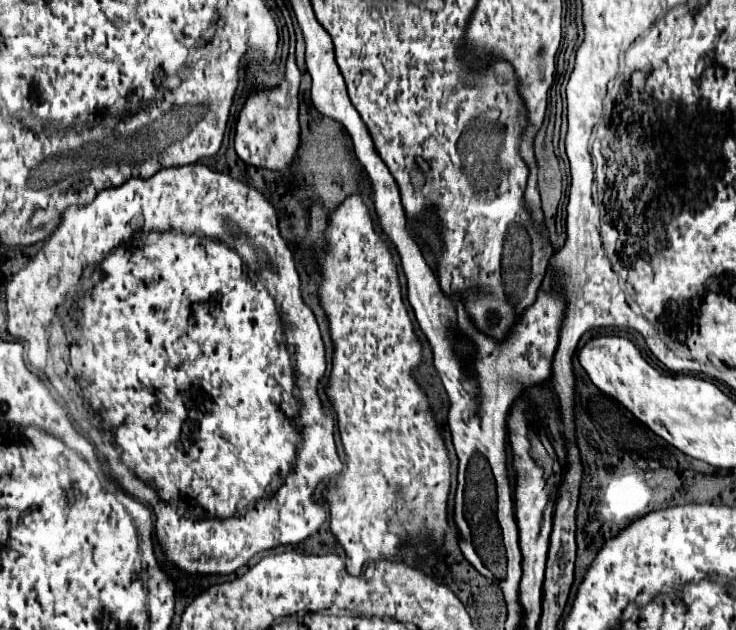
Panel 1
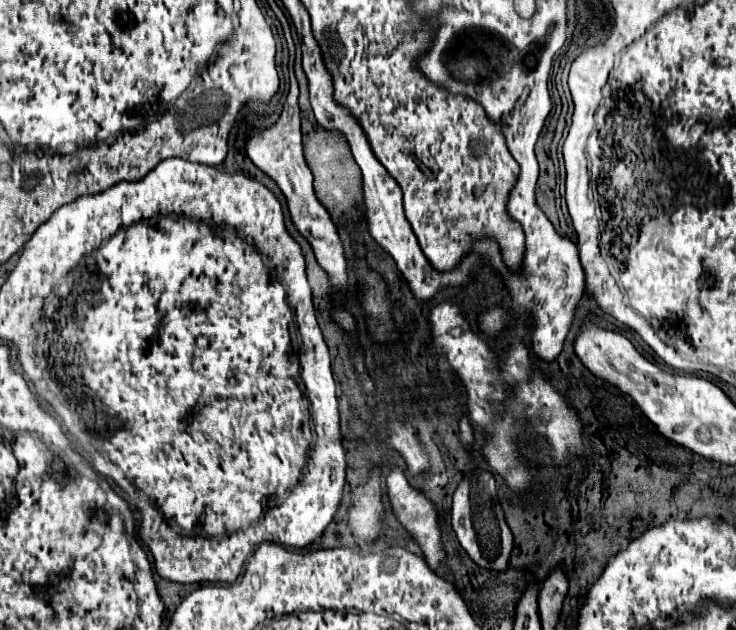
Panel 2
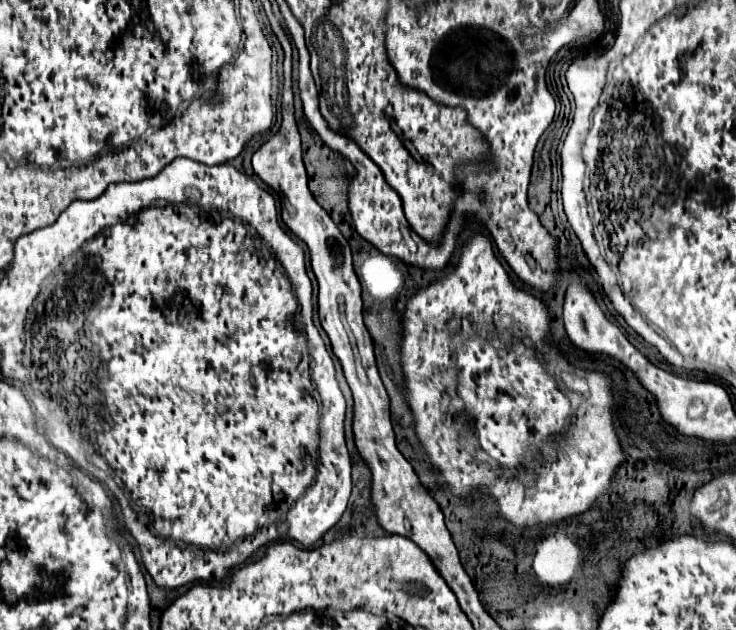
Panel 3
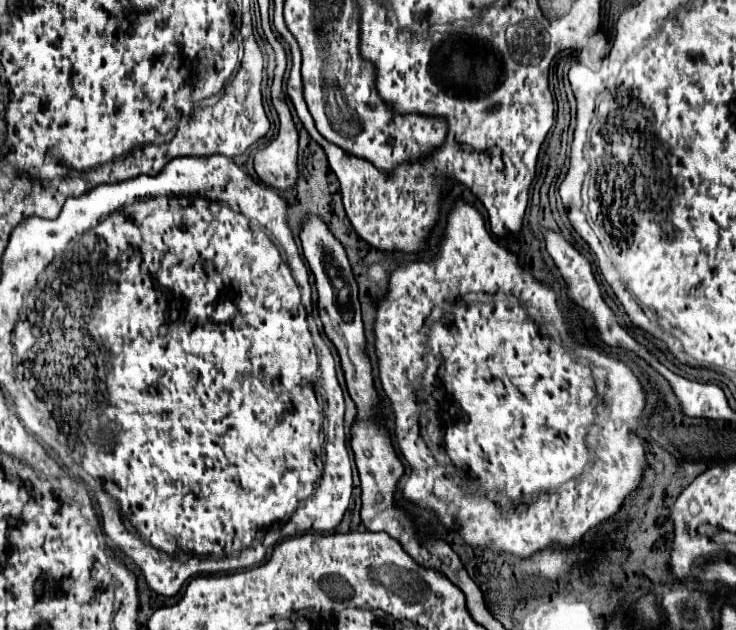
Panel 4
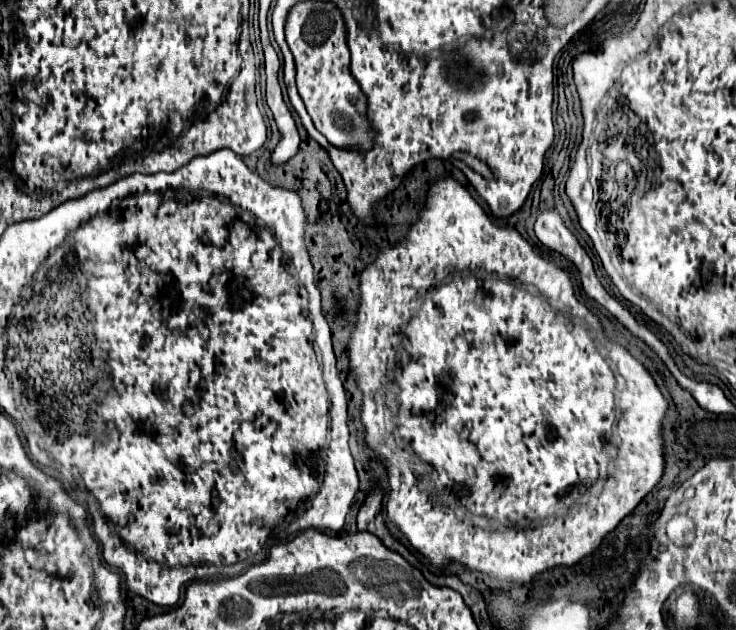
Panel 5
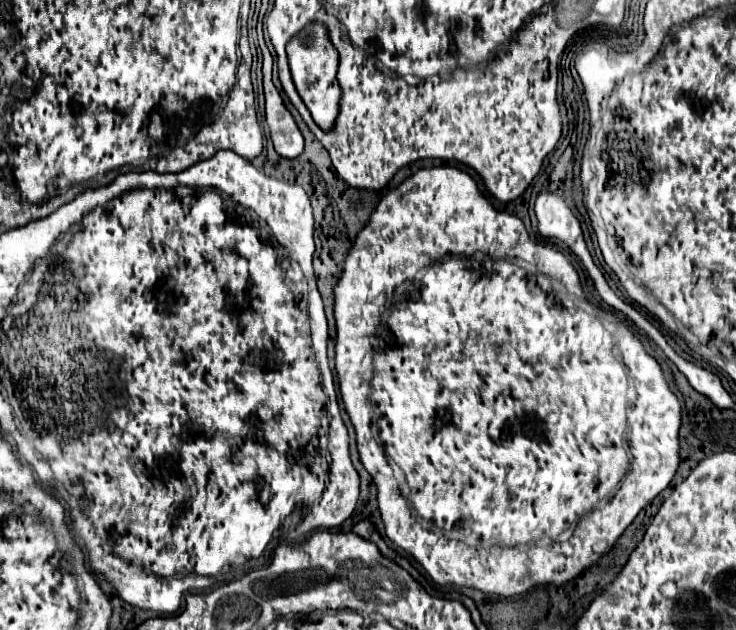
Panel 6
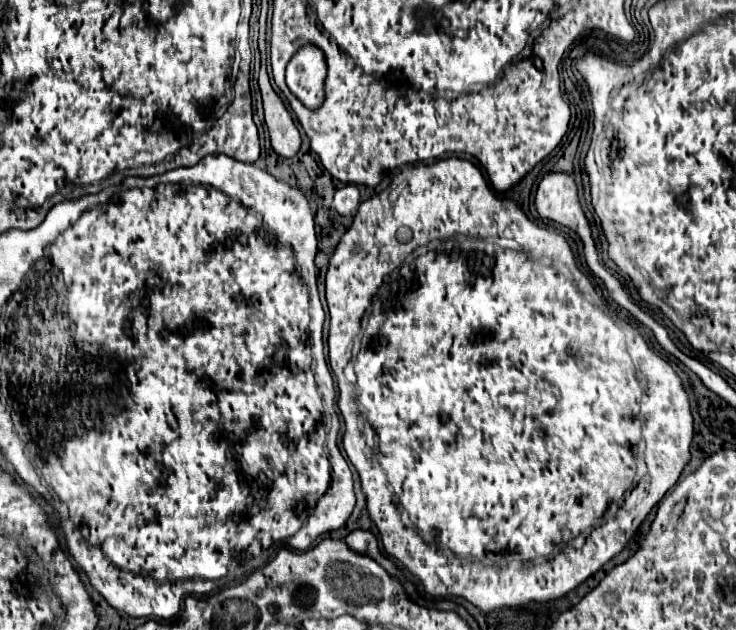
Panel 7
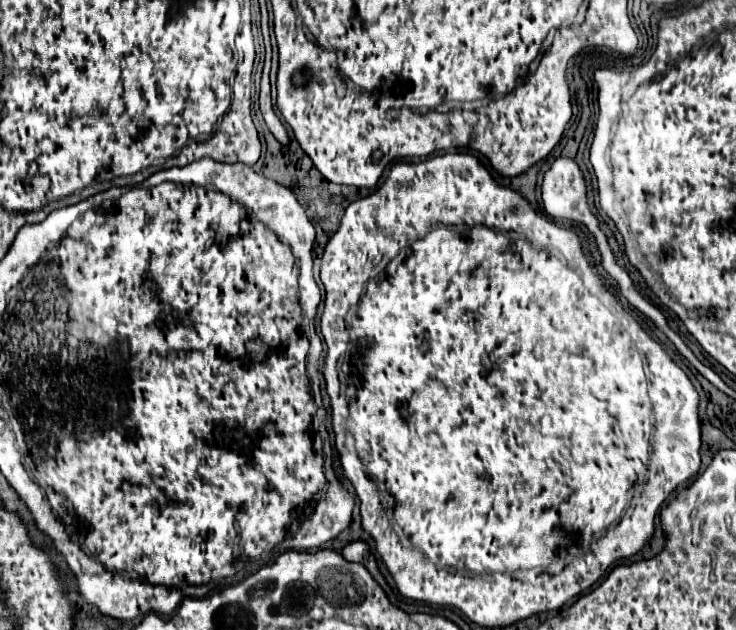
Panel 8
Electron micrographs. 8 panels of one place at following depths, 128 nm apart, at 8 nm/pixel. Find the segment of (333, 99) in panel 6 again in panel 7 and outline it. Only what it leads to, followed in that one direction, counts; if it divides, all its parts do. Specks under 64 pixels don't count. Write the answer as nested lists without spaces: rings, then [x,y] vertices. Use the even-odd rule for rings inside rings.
[[[306,44],[286,66],[286,84],[298,96],[306,108],[320,108],[324,102],[324,80],[326,80],[326,58],[320,48]]]

